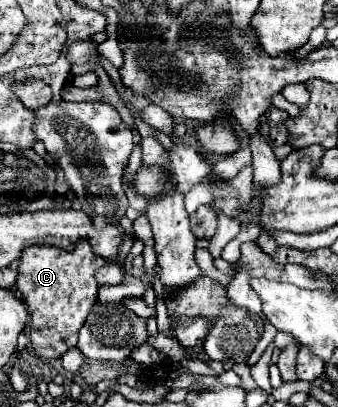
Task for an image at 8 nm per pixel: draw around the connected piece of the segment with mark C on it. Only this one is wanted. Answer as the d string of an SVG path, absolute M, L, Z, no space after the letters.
M88 239L78 241L74 251L50 245L34 245L22 251L16 289L22 293L30 311L30 339L36 355L56 359L76 345L78 331L96 303L98 285L94 273L102 265L106 265L104 257L92 253Z

